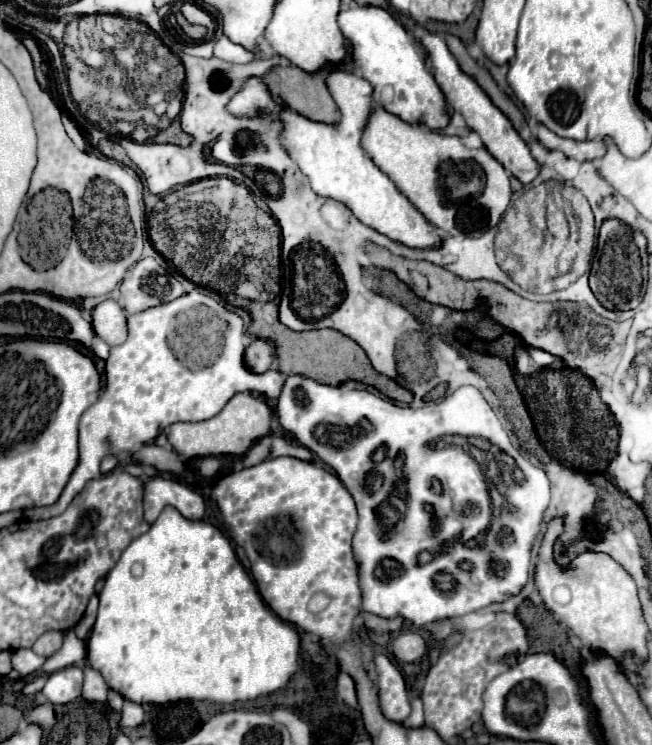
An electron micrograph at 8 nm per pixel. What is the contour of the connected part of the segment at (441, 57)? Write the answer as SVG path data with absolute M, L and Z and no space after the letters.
M426 34L422 40L424 48L428 48L430 60L432 60L432 68L434 68L434 78L438 82L438 86L442 88L448 104L460 112L466 120L466 124L478 132L478 136L482 138L486 150L512 174L516 176L522 184L530 184L538 174L540 174L540 164L536 162L536 158L532 156L528 144L518 136L518 132L512 128L512 124L508 122L508 118L488 100L488 96L484 94L484 90L464 72L460 72L460 66L456 64L454 56L450 54L446 42L442 36L438 34Z

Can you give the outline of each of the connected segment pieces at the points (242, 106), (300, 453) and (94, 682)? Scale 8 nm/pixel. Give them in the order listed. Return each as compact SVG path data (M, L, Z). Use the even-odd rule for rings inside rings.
M252 78L252 80L248 80L248 84L244 84L244 88L232 98L228 108L232 114L254 114L258 108L278 110L276 104L272 104L266 84L256 78Z
M274 438L272 440L272 458L278 456L294 456L300 460L312 460L312 452L299 443L290 442L285 438Z
M84 668L84 688L82 688L82 696L84 700L90 702L106 702L108 696L108 684L102 678L100 672L96 672L94 668Z

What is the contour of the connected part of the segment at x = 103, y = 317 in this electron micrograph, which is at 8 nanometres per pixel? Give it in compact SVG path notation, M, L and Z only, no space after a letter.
M116 300L100 302L92 312L94 332L110 346L122 344L126 340L126 316Z

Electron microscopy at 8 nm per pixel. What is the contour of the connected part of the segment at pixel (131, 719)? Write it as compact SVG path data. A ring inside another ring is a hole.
M126 700L122 710L122 726L134 728L140 726L142 722L144 722L144 708L140 704L132 704L130 700Z

